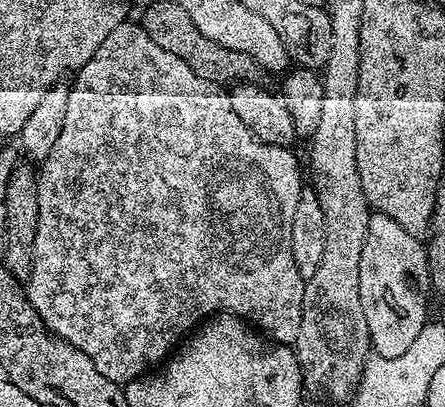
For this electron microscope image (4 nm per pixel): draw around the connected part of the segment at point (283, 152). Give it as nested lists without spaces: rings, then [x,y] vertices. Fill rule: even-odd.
[[[123,22],[117,28],[113,28],[108,34],[108,38],[104,38],[104,42],[100,42],[100,50],[96,50],[96,54],[92,54],[89,62],[84,67],[79,68],[73,77],[73,80],[75,80],[74,82],[72,80],[72,87],[70,88],[68,112],[65,115],[64,128],[60,131],[60,138],[57,139],[55,146],[52,147],[52,152],[48,154],[46,160],[41,161],[40,171],[37,173],[40,218],[36,226],[34,265],[30,271],[29,280],[25,281],[24,284],[24,291],[30,300],[30,305],[38,312],[38,316],[46,326],[46,331],[57,336],[59,340],[67,340],[72,346],[79,348],[88,358],[92,358],[96,370],[100,370],[100,374],[104,374],[104,378],[108,378],[112,382],[123,386],[129,384],[132,380],[139,379],[147,370],[161,365],[175,351],[176,345],[191,329],[201,324],[203,320],[220,312],[229,312],[231,316],[239,316],[240,319],[245,320],[247,324],[257,329],[259,333],[265,334],[279,345],[293,345],[294,339],[300,334],[300,322],[302,321],[302,311],[304,310],[304,290],[306,289],[306,281],[302,279],[300,270],[296,270],[296,258],[292,258],[292,218],[296,215],[296,202],[300,202],[300,194],[304,187],[302,172],[298,169],[297,158],[290,153],[291,149],[289,147],[280,144],[266,144],[262,140],[256,140],[248,130],[248,126],[244,126],[244,122],[240,122],[236,110],[232,110],[230,93],[225,87],[200,78],[194,73],[192,66],[188,66],[188,62],[180,62],[180,58],[176,58],[176,54],[164,50],[161,46],[156,46],[156,42],[152,42],[152,38],[148,38],[148,34],[142,27],[137,23],[130,23]]]

